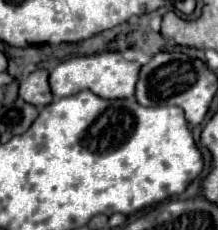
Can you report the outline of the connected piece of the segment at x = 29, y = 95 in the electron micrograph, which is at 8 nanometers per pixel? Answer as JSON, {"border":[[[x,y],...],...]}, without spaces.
{"border":[[[37,69],[33,71],[19,87],[19,97],[35,107],[45,107],[53,101],[53,93],[49,87],[49,71]]]}

